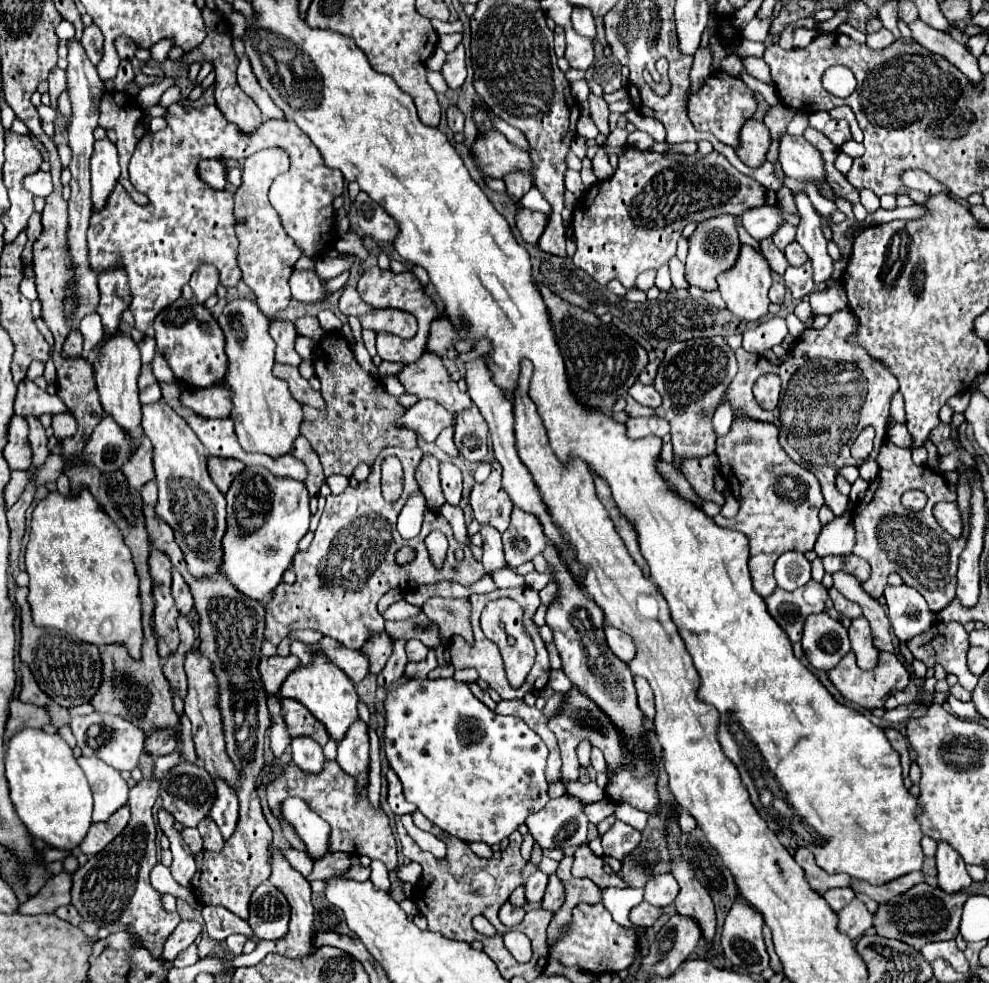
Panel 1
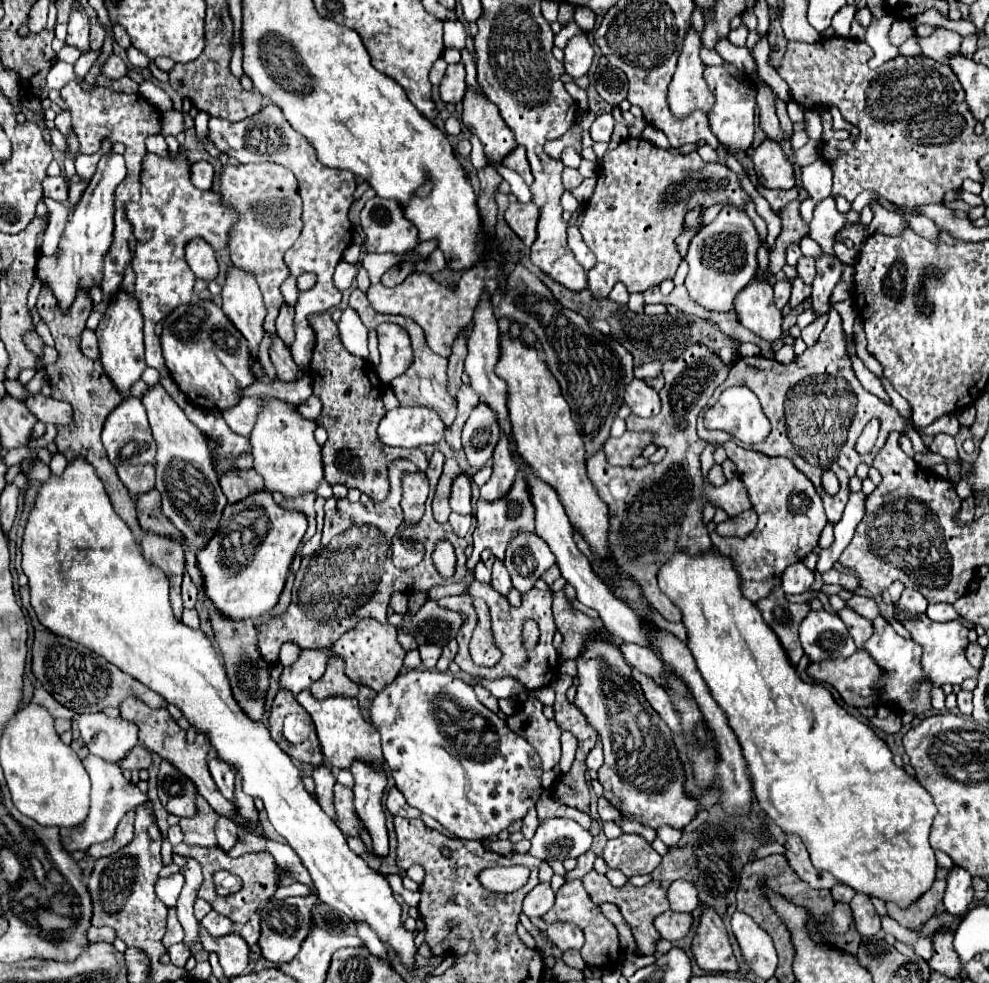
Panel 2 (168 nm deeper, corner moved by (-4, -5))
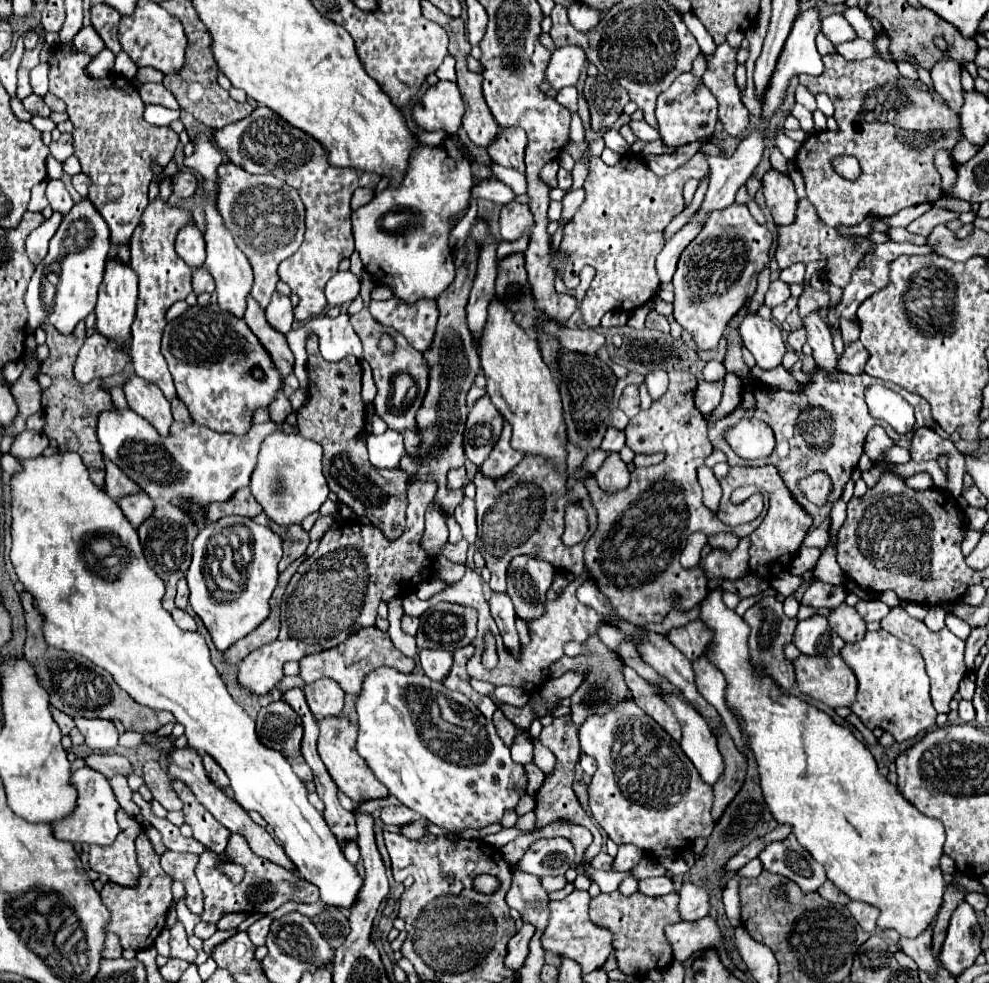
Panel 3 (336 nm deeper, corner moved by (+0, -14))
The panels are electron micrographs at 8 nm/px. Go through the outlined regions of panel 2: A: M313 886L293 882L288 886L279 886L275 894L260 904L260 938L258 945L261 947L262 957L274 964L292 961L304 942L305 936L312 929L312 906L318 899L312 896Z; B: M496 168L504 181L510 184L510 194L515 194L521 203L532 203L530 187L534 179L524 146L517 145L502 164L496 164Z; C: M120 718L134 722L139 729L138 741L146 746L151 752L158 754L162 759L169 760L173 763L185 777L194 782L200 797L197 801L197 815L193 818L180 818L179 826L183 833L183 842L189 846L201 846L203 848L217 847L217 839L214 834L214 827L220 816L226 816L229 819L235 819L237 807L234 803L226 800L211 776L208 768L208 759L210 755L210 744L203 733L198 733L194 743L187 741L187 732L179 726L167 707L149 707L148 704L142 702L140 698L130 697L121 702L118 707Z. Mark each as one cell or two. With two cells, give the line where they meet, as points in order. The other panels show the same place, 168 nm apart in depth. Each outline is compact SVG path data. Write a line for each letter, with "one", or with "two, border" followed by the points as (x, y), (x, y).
A: two, border (311, 895), (290, 896), (270, 899)
B: two, border (501, 165), (512, 169), (529, 187)
C: two, border (200, 797), (210, 805), (220, 815)

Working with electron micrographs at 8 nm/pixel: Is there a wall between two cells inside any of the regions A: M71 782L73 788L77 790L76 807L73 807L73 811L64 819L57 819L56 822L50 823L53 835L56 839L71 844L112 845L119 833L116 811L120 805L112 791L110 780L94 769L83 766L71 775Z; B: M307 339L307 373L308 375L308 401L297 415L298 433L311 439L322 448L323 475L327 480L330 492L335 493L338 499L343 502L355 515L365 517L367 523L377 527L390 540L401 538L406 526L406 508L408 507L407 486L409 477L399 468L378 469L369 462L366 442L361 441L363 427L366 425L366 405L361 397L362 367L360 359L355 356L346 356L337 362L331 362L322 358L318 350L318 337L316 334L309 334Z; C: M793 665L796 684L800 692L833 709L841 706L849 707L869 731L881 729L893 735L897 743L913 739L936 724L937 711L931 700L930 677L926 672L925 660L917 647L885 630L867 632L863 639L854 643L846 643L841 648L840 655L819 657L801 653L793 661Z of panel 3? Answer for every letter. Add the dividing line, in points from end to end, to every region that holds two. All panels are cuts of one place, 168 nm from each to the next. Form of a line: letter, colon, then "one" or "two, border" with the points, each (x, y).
A: one
B: one
C: two, border (840, 655), (841, 660), (853, 673), (857, 682), (855, 697), (849, 706)

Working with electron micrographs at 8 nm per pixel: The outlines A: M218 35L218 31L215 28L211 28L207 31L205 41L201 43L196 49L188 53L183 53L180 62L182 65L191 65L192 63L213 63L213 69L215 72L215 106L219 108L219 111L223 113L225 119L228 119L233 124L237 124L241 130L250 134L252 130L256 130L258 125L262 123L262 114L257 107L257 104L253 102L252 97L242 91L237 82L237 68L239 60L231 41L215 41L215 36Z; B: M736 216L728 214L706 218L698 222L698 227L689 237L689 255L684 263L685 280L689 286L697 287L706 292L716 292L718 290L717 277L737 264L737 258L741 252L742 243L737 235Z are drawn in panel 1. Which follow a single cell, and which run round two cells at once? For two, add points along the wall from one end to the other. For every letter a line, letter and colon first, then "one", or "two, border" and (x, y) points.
A: one
B: one

